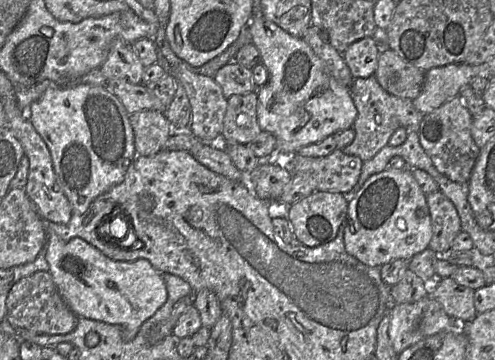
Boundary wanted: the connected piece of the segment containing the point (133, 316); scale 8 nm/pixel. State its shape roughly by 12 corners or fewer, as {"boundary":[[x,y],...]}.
{"boundary":[[46,231],[49,273],[78,317],[132,340],[167,300],[144,258]]}

